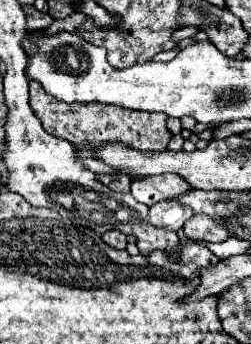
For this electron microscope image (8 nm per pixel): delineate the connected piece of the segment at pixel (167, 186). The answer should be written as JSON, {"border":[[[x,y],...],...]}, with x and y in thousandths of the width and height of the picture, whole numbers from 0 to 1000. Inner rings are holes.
{"border":[[[598,509],[550,526],[526,526],[526,567],[574,596],[614,596],[645,578],[701,578],[765,544],[717,509]]]}

